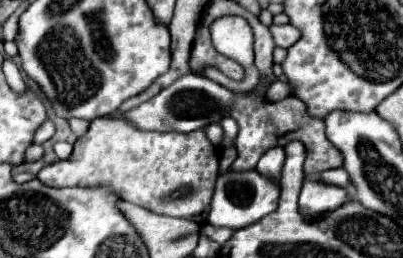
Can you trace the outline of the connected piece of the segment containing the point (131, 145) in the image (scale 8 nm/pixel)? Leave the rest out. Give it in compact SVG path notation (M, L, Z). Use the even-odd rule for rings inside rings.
M121 114L91 120L89 130L75 142L71 158L49 164L37 174L43 184L53 188L113 186L123 200L165 216L199 218L205 212L205 222L217 176L219 158L204 129L189 134L139 130ZM181 186L191 186L193 192L185 198L173 198L171 194Z

